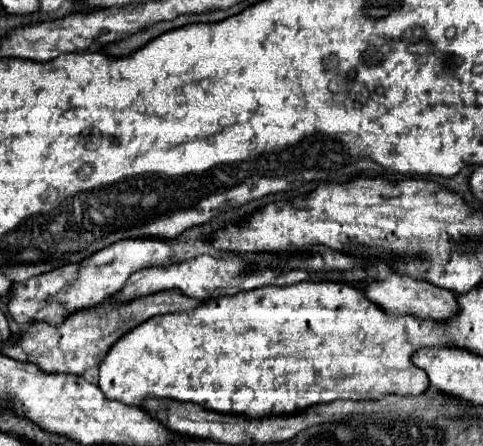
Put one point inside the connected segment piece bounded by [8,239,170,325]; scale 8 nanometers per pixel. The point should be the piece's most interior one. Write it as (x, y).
(51, 297)

